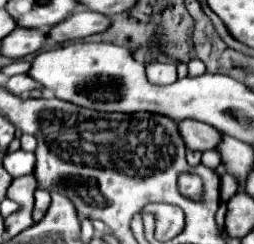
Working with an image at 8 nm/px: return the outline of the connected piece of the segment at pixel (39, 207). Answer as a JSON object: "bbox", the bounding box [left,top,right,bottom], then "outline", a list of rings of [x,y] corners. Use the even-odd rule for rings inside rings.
{"bbox":[33,188,51,222],"outline":[[[37,188],[37,190],[35,190],[35,210],[33,210],[33,218],[35,218],[35,222],[43,220],[43,214],[49,210],[49,204],[51,204],[49,190]]]}

